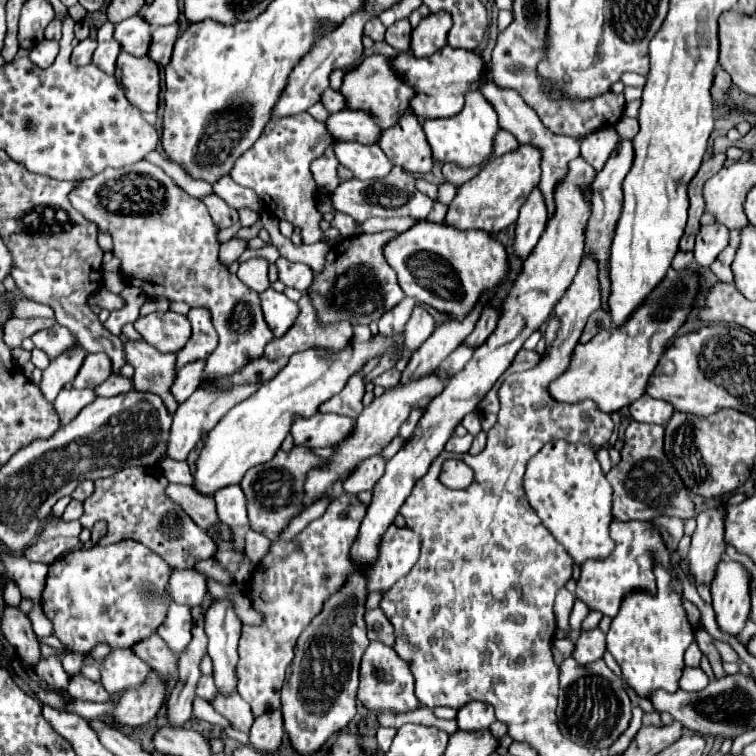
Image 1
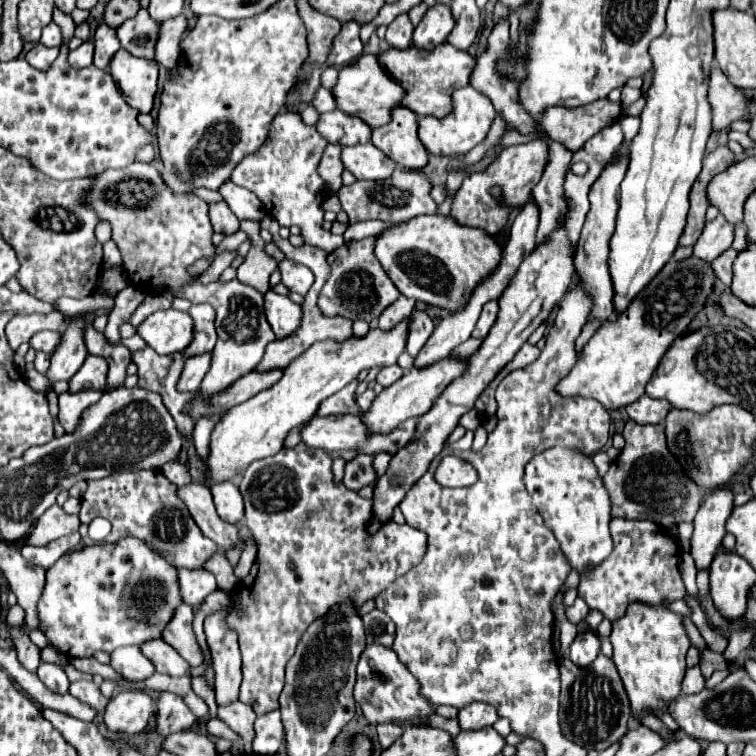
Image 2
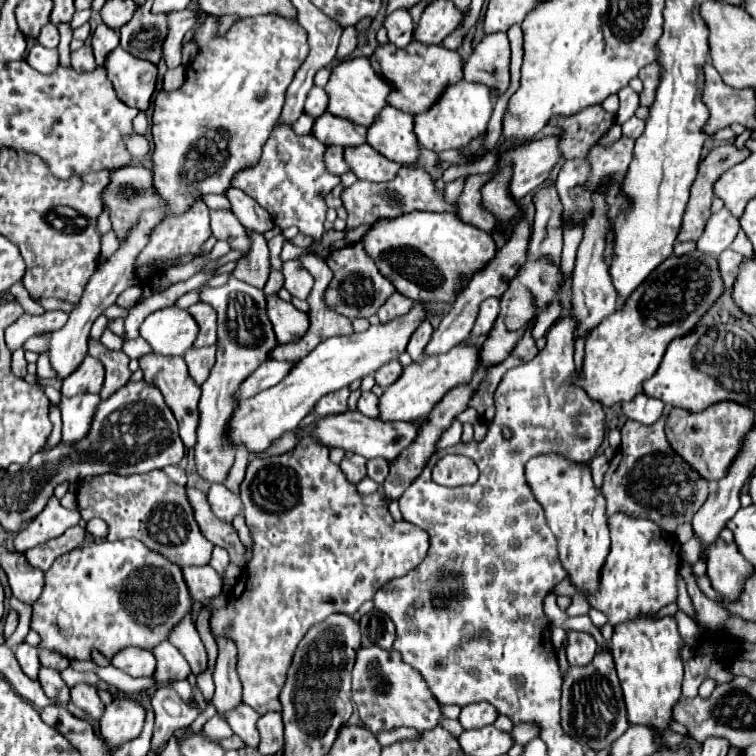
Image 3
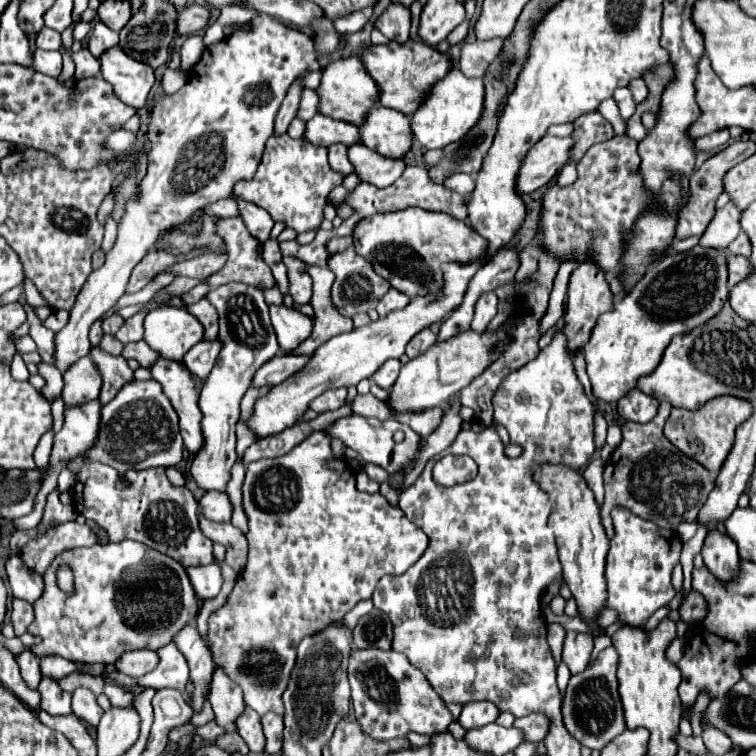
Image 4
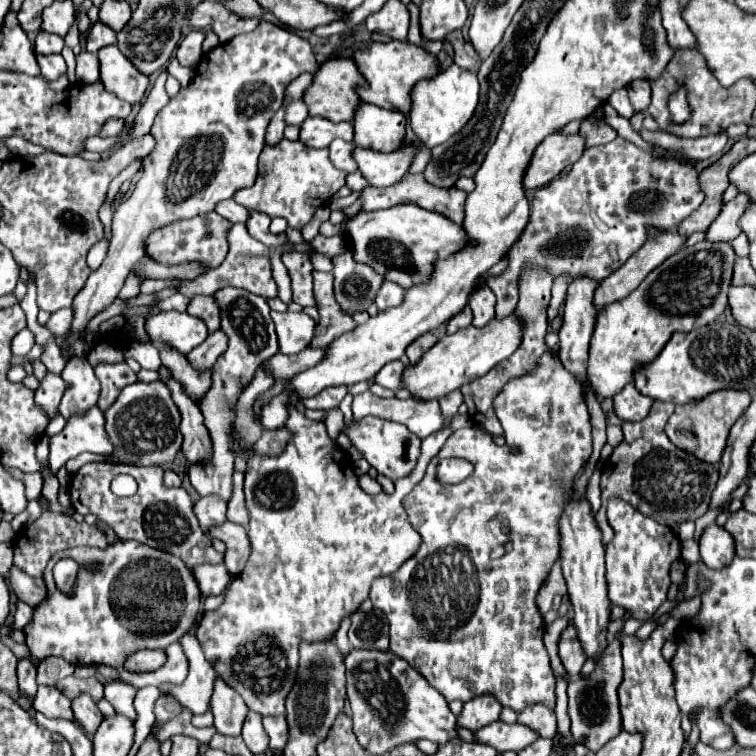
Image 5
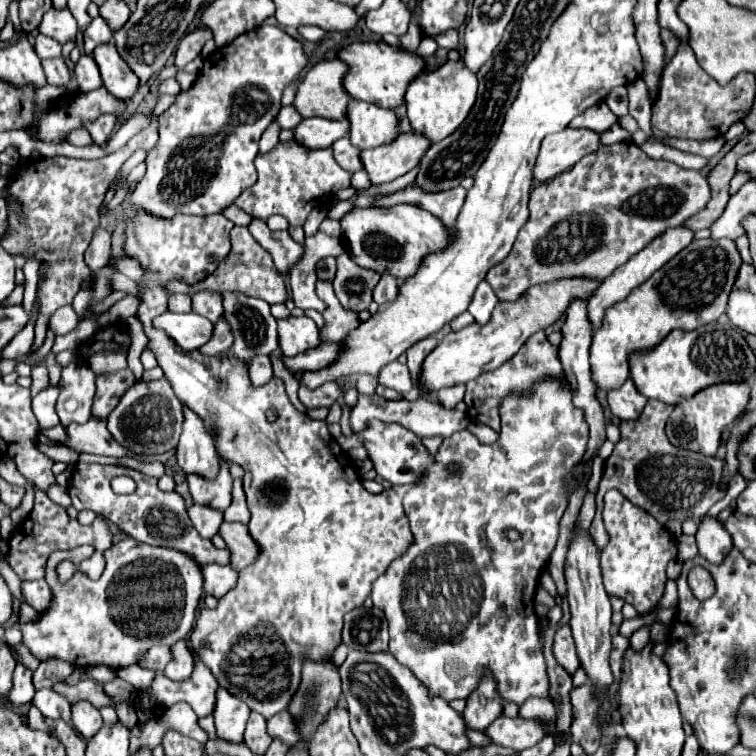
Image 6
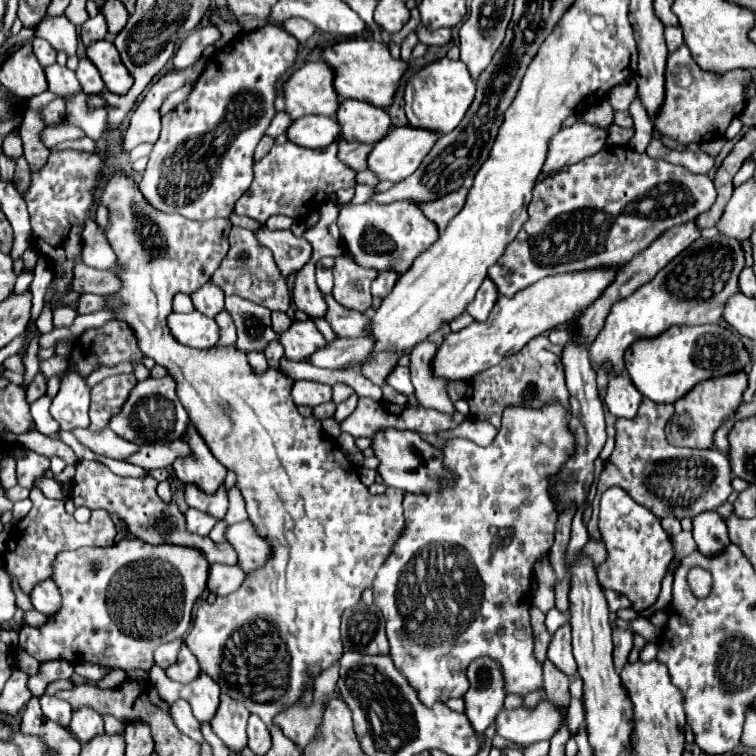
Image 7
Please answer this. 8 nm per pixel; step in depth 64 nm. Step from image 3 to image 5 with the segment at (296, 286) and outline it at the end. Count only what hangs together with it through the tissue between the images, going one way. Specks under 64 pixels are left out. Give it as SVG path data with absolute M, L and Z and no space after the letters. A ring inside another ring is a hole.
M284 254L284 266L292 278L292 300L300 306L314 306L312 294L312 264L306 254Z

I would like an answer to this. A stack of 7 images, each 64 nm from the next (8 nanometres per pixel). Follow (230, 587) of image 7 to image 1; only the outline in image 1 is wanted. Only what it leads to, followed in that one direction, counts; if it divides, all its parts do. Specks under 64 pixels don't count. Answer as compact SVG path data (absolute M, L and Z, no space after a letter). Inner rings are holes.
M174 570L168 580L168 596L176 604L184 604L188 608L198 606L206 594L206 576L196 570Z

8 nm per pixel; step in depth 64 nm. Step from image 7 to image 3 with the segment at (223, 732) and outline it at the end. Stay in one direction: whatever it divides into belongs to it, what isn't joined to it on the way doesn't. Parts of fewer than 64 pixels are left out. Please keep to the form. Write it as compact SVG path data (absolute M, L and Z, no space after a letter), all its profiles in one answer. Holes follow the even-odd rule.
M214 636L214 640L218 644L218 660L214 670L216 692L212 704L222 716L224 712L236 708L242 702L242 684L240 678L236 676L236 662L238 662L236 644L232 644L232 640L224 636Z

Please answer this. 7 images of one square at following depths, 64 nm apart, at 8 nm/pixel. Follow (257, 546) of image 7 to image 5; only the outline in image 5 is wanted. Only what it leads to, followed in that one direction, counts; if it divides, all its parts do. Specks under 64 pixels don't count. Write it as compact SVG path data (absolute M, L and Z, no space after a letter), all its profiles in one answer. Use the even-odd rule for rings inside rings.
M224 522L216 528L210 528L208 534L210 534L210 538L218 538L226 544L224 566L228 568L228 572L238 576L250 556L250 540L246 536L246 530L240 524Z

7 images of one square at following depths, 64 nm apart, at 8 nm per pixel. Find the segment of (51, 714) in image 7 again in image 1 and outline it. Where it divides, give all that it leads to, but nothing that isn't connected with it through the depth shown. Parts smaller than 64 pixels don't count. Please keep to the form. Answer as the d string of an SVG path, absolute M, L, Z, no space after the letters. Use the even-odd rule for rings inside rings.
M56 656L42 658L36 664L34 672L38 674L38 678L42 678L44 682L48 682L50 686L60 688L60 690L64 690L68 686L68 680L70 680L70 676L64 672L64 668L62 668L62 664L60 664L60 660Z

